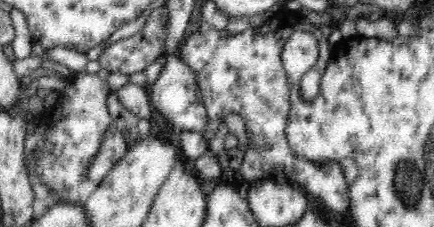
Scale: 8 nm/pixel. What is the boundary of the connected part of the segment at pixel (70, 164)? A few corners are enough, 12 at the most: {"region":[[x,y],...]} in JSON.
{"region":[[74,73],[27,172],[58,201],[80,202],[113,123],[108,82]]}

